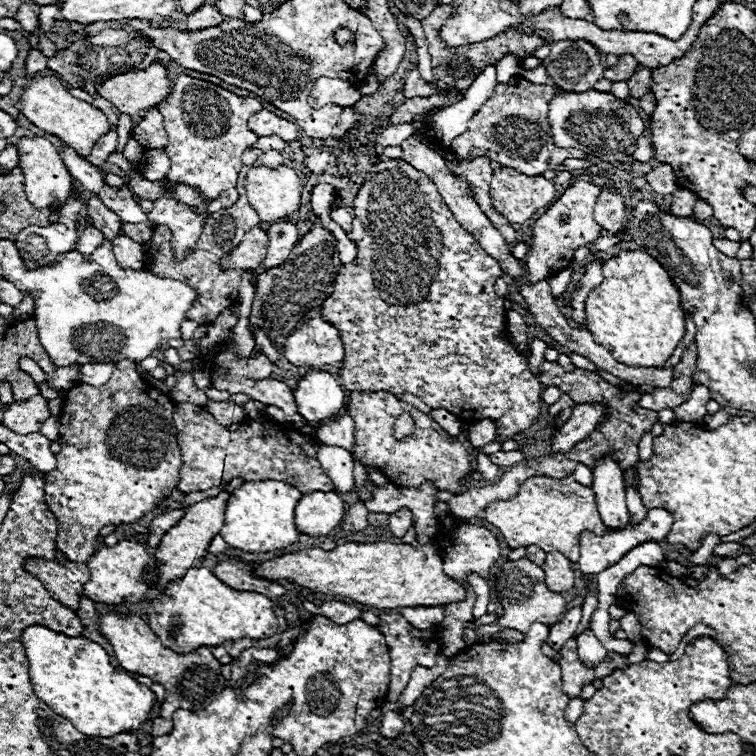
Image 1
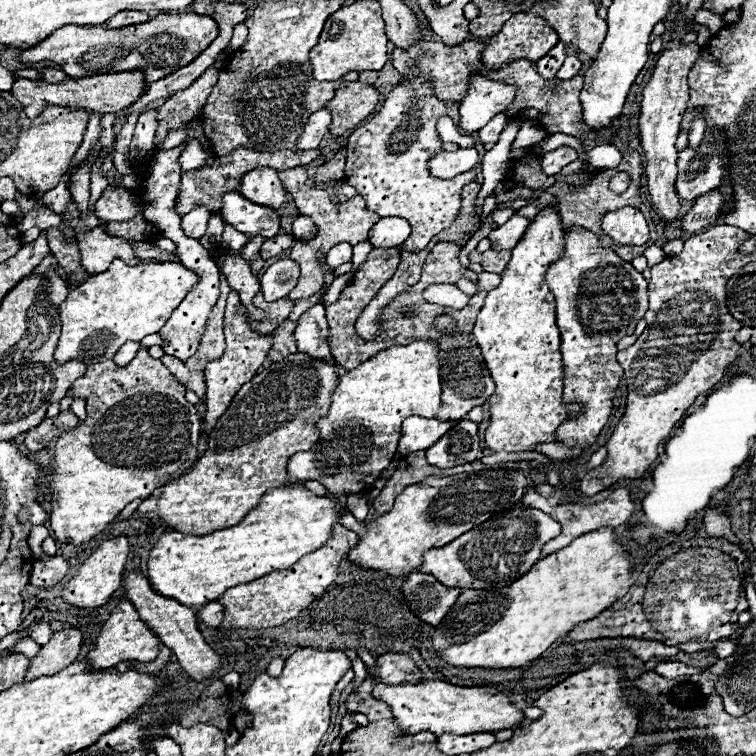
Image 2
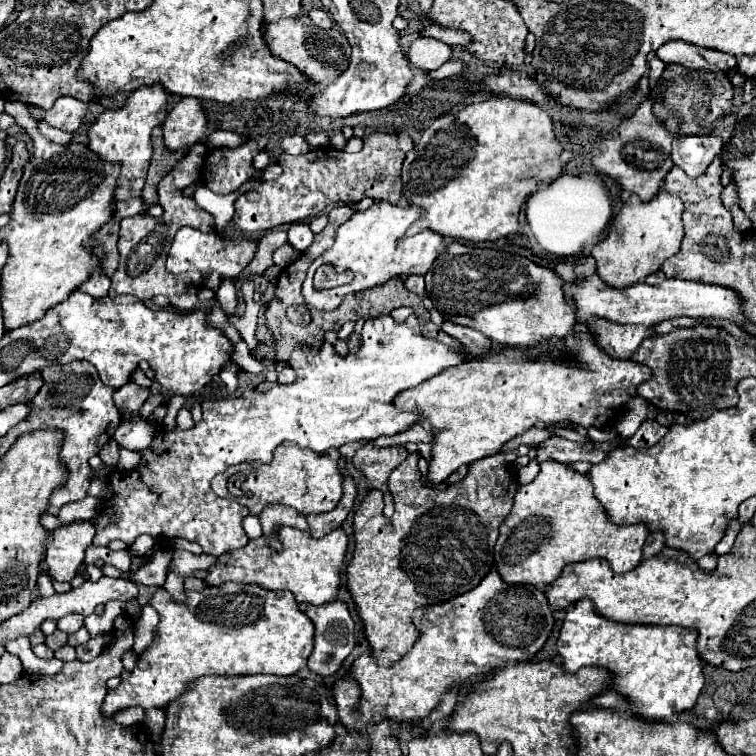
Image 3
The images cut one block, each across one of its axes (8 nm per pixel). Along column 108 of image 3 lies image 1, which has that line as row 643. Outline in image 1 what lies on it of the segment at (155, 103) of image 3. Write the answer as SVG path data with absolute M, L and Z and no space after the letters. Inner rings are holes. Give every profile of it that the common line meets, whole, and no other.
M106 612L100 618L98 628L100 628L100 634L112 644L112 648L116 652L116 660L120 662L120 668L152 678L154 682L158 682L166 688L166 694L172 694L172 696L164 698L164 704L162 704L158 716L154 718L154 724L150 730L152 736L162 736L162 734L172 732L174 710L184 708L190 712L198 712L204 706L208 706L220 690L226 688L226 680L220 674L222 664L212 656L212 652L206 646L200 646L188 654L176 654L172 650L166 650L160 644L158 636L136 614L120 616L114 612Z

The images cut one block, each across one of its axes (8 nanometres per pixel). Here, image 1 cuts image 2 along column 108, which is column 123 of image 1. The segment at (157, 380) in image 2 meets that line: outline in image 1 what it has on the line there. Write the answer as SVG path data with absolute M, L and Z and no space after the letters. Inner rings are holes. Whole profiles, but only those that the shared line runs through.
M118 362L114 372L112 372L112 378L100 386L100 388L94 388L94 386L88 386L88 384L78 384L78 388L70 388L64 396L64 404L62 404L62 412L60 412L60 436L58 436L58 442L62 446L62 450L56 454L56 460L58 460L58 466L46 474L46 504L48 508L52 510L52 514L56 516L58 520L58 538L56 538L56 548L68 558L68 560L76 560L76 562L88 562L88 558L92 556L94 552L94 546L96 546L96 538L98 538L98 530L104 528L106 524L130 524L130 522L136 522L140 520L146 512L150 512L152 508L156 508L164 496L170 496L170 492L176 488L178 484L178 474L180 474L180 466L182 466L182 460L180 460L180 450L178 450L178 438L176 438L176 426L172 422L172 412L174 412L174 404L170 402L170 398L166 394L162 394L160 390L156 390L154 386L150 386L136 370L134 370L134 362Z

